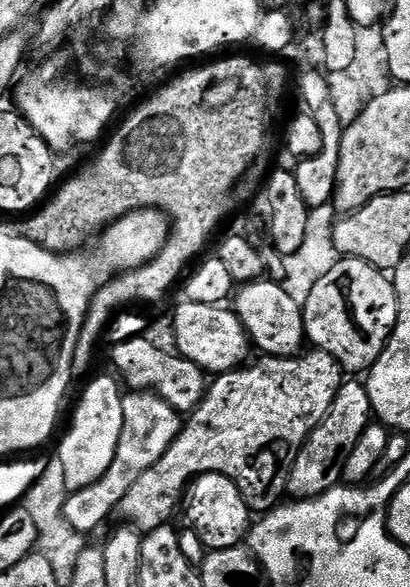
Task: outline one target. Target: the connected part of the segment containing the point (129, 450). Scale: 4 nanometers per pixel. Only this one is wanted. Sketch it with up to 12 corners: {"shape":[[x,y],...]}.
{"shape":[[129,392],[114,463],[75,490],[65,519],[85,535],[179,436],[159,394]]}

